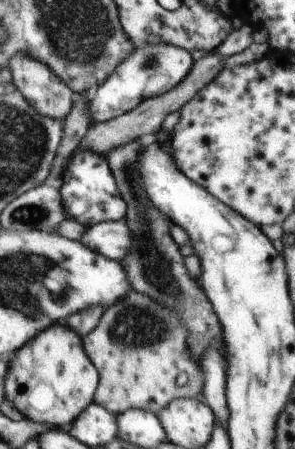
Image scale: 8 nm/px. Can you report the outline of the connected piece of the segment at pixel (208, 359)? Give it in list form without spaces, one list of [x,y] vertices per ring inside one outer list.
[[[206,348],[200,364],[205,376],[201,399],[214,412],[216,422],[220,422],[224,428],[227,428],[229,410],[225,395],[226,372],[224,370],[226,368],[224,368],[224,362],[214,348],[210,348],[210,350]]]

